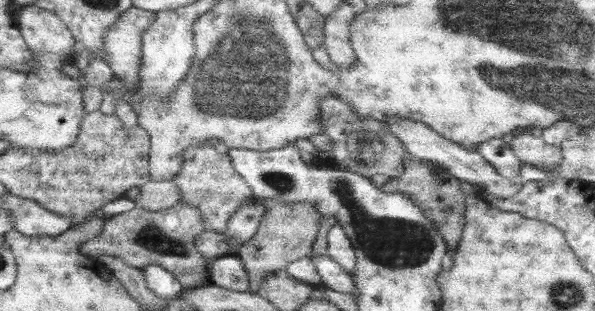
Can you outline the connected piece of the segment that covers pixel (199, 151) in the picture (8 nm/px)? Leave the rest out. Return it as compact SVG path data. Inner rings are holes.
M202 145L202 147L184 151L183 163L182 171L172 180L180 187L180 202L200 210L206 231L226 234L230 216L234 215L234 212L247 202L247 199L253 197L252 190L234 171L230 154L216 151L212 145Z

